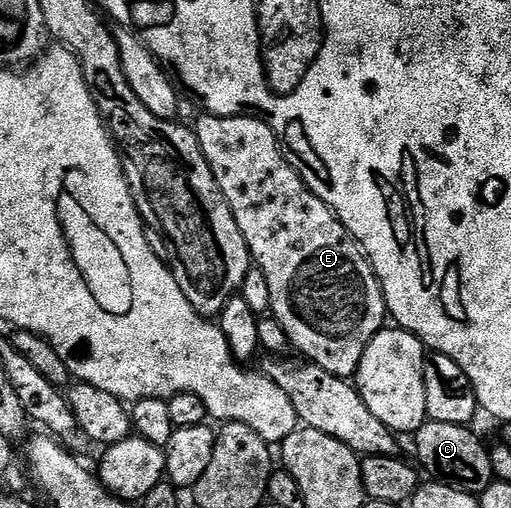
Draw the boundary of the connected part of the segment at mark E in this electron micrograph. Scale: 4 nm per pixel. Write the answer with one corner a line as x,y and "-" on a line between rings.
204,113
197,119
196,125
194,124
194,132
202,147
202,155
206,159
206,163
210,163
210,171
214,171
214,179
218,183
222,195
226,195
226,199
230,203
230,211
234,211
234,219
246,239
248,250
252,252
255,268
261,269
266,275
266,283
270,283
270,299
272,300
270,313
286,331
289,346
293,350
296,348
304,356
301,358
307,359
313,365
322,367
326,371
345,379
355,378
356,368
370,343
370,339
374,339
374,335
378,335
386,325
384,292
380,290
380,280
376,278
376,272
373,271
372,264
364,256
360,244
352,238
347,227
338,220
335,211
321,197
311,193
307,183
300,178
298,171
284,156
284,150
276,139
276,132
265,121
260,121
256,117
216,117
212,113

